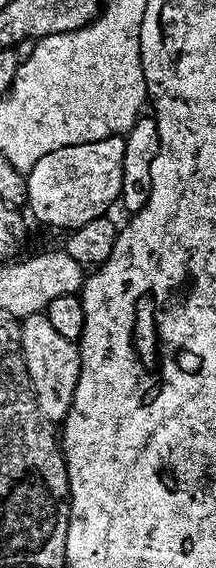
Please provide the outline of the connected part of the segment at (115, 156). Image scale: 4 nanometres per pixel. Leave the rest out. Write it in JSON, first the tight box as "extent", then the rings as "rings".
{"extent":[27,136,125,232],"rings":[[[121,136],[47,152],[47,156],[27,172],[27,209],[39,221],[49,226],[62,226],[65,232],[88,227],[93,224],[89,222],[95,221],[112,202],[120,199],[124,155],[125,139]]]}

